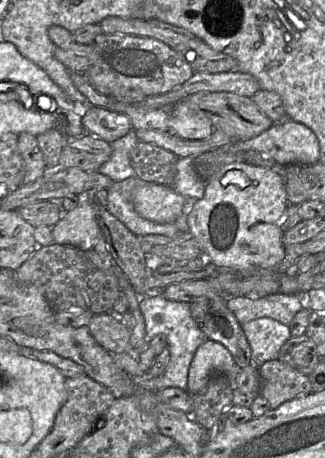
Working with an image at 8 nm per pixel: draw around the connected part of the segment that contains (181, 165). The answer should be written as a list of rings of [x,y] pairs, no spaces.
[[[179,157],[176,163],[175,180],[171,188],[188,200],[198,200],[204,196],[205,180],[195,168],[194,157]]]

